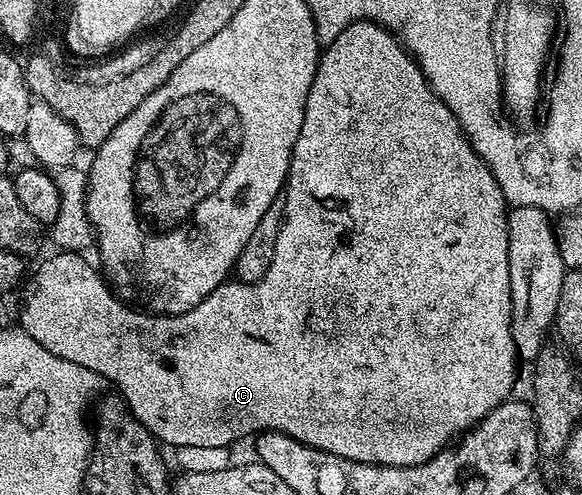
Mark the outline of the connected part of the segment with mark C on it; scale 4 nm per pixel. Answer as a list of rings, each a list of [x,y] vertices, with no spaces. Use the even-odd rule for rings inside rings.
[[[357,20],[351,26],[347,26],[330,44],[324,45],[321,53],[321,59],[317,61],[315,78],[311,82],[311,90],[307,94],[305,103],[305,121],[299,130],[299,138],[293,147],[293,156],[289,160],[289,178],[283,185],[283,195],[285,198],[285,221],[281,223],[279,230],[279,242],[275,242],[275,259],[271,262],[267,274],[254,284],[243,284],[240,282],[226,282],[219,285],[195,310],[187,310],[178,316],[167,316],[164,314],[154,314],[152,311],[136,312],[133,308],[128,308],[117,295],[114,289],[107,283],[104,275],[96,267],[92,268],[84,260],[80,251],[57,250],[54,256],[49,256],[37,269],[28,277],[24,285],[25,297],[21,300],[21,321],[19,327],[22,332],[26,332],[43,350],[51,350],[55,358],[67,358],[67,362],[79,362],[79,366],[87,366],[87,370],[95,370],[102,381],[117,384],[116,391],[122,400],[128,404],[133,416],[142,424],[146,430],[153,435],[153,439],[162,445],[170,444],[173,448],[225,448],[228,444],[233,444],[236,440],[241,440],[244,436],[252,437],[254,434],[263,432],[285,432],[291,438],[311,446],[315,450],[330,452],[336,456],[342,456],[348,460],[354,460],[360,464],[390,464],[391,466],[415,466],[430,460],[436,452],[443,448],[450,447],[451,442],[456,441],[458,437],[469,431],[474,424],[479,423],[484,416],[495,406],[499,406],[505,400],[510,399],[513,383],[517,380],[517,360],[519,353],[515,346],[513,337],[513,303],[511,302],[511,274],[509,273],[509,259],[507,250],[509,249],[509,212],[503,196],[503,190],[499,190],[499,182],[495,182],[495,174],[475,154],[473,144],[465,136],[465,131],[459,126],[457,116],[447,110],[447,106],[438,98],[434,92],[429,89],[425,82],[425,76],[421,73],[421,68],[416,60],[410,56],[409,51],[401,45],[393,33],[387,31],[382,24],[373,24],[369,20]]]

